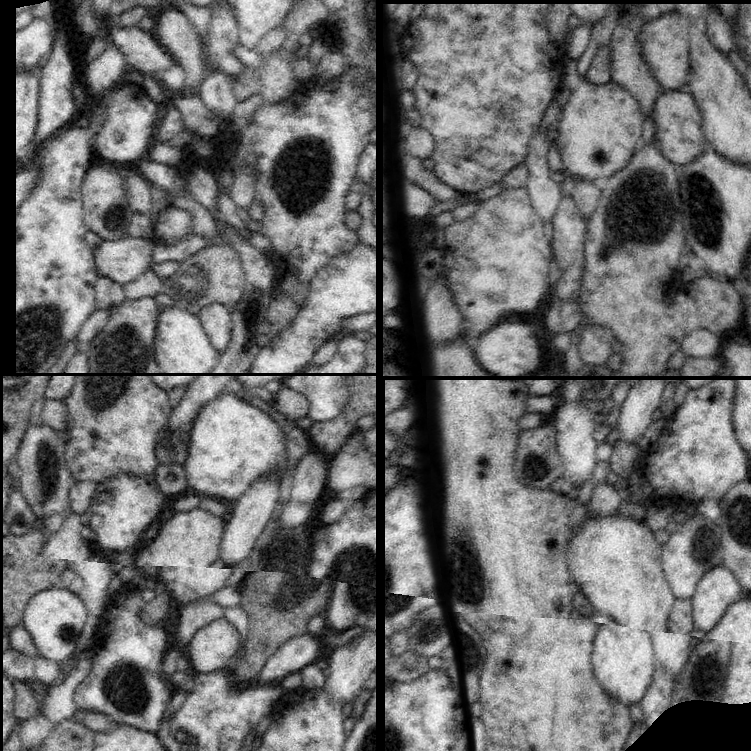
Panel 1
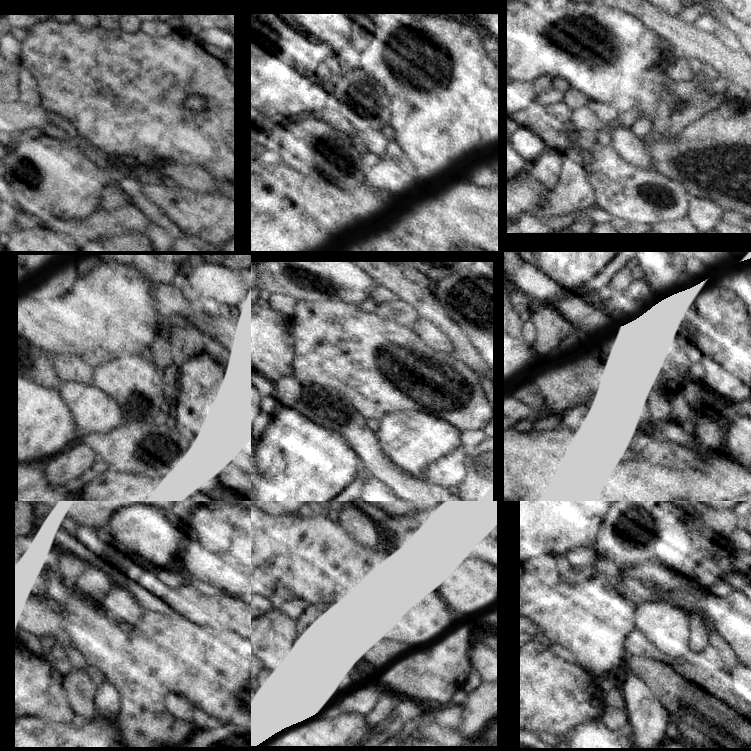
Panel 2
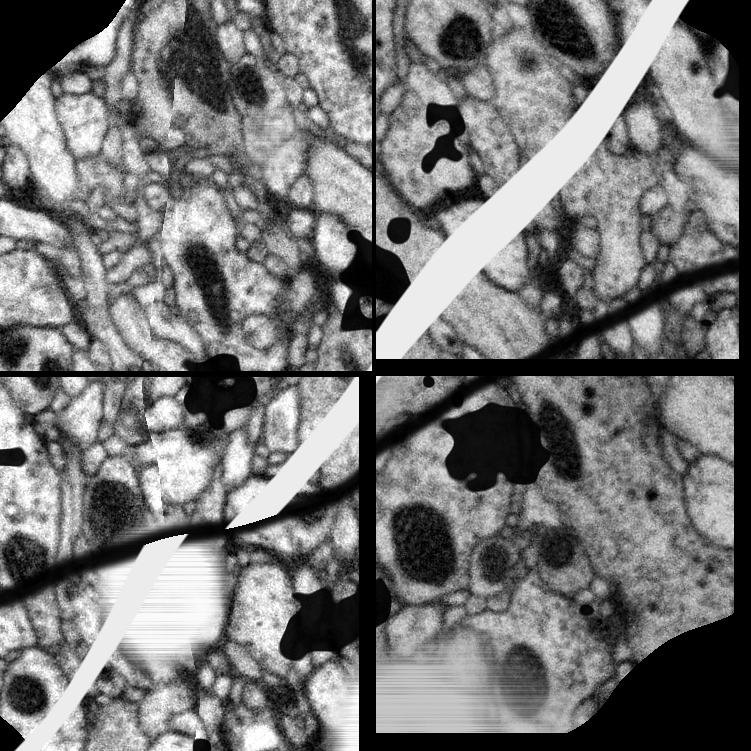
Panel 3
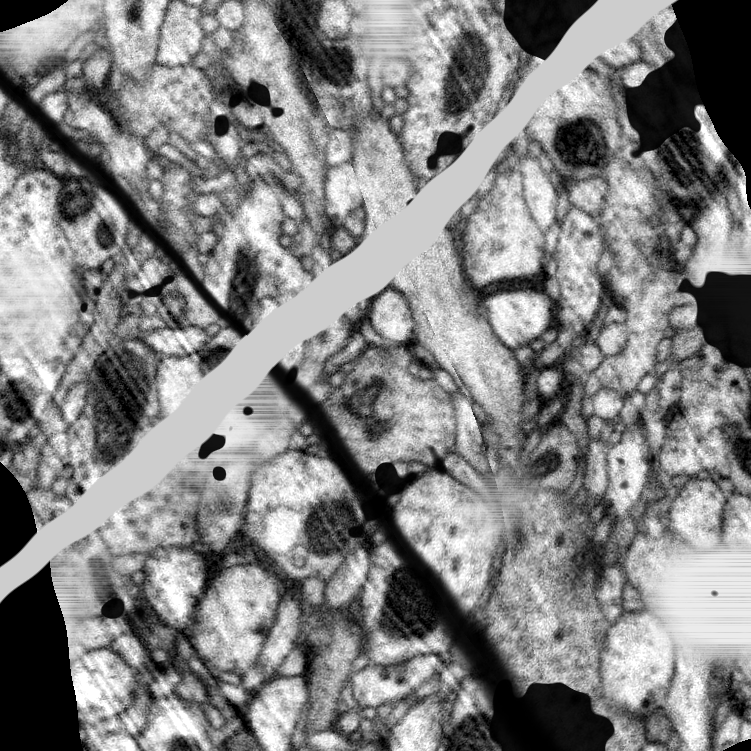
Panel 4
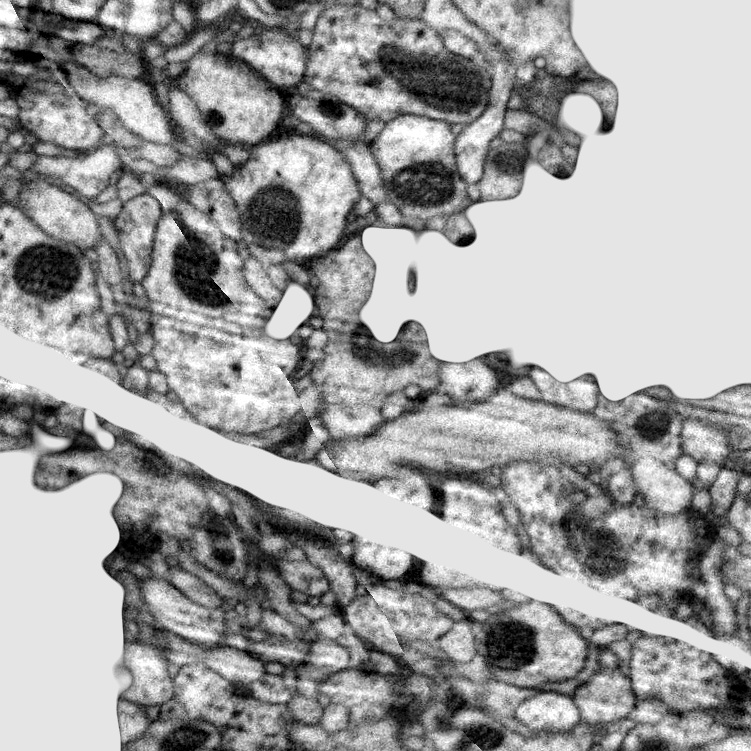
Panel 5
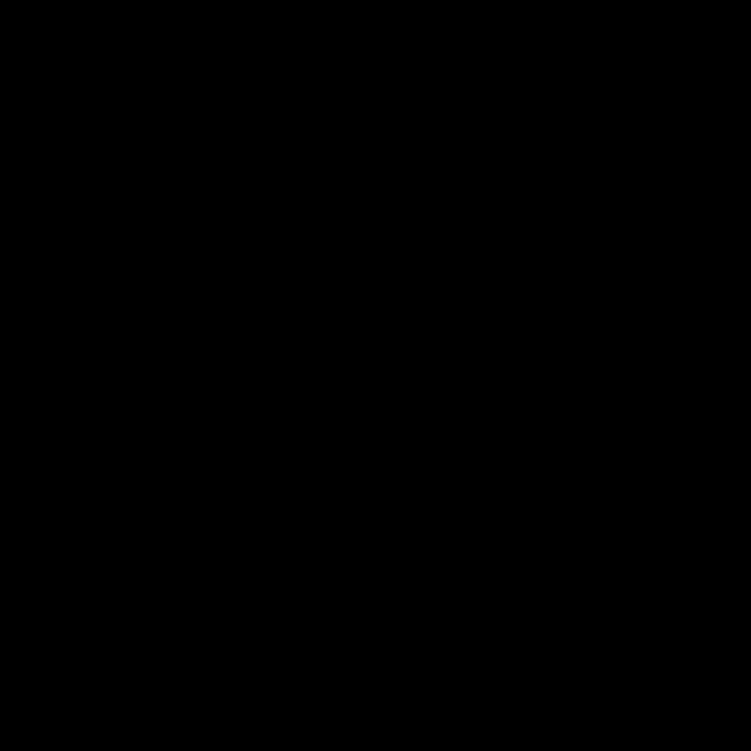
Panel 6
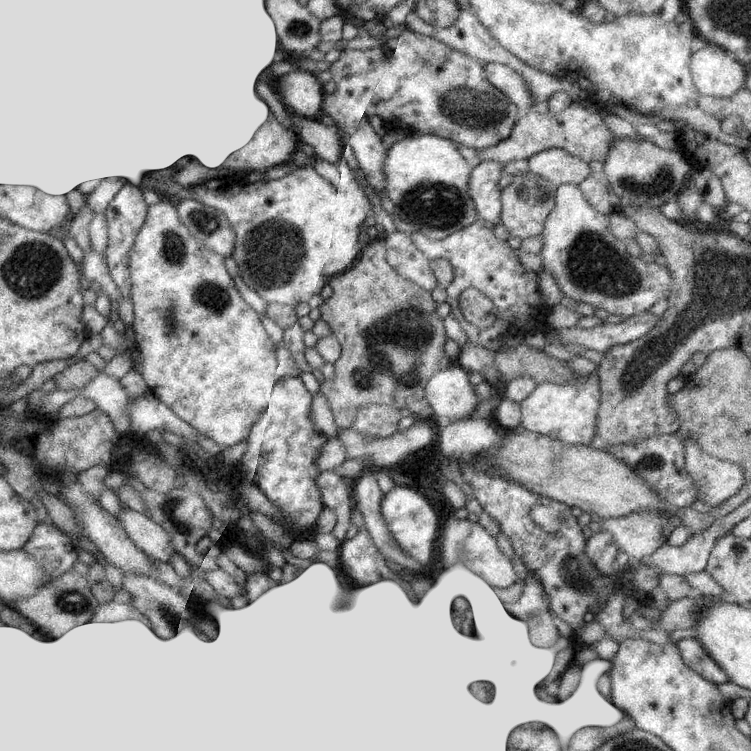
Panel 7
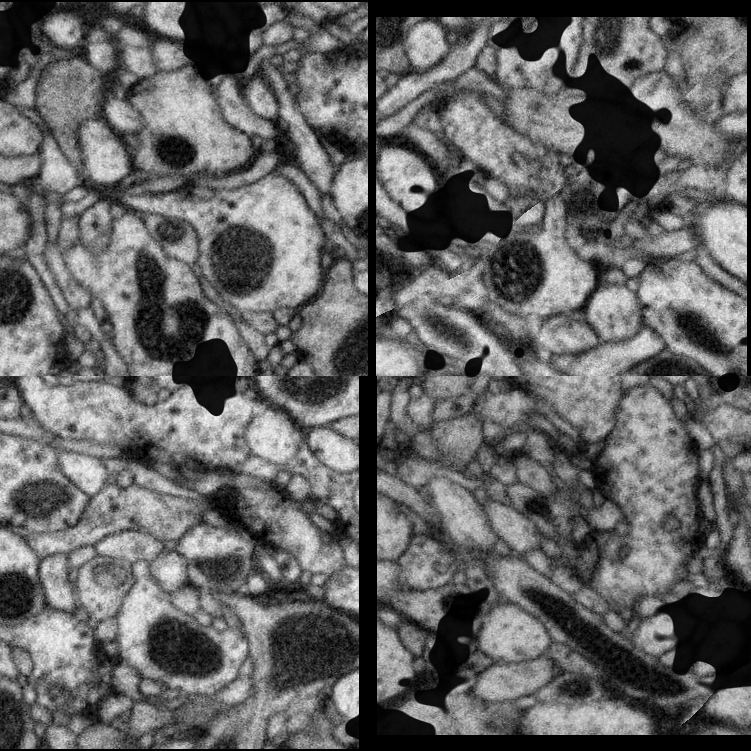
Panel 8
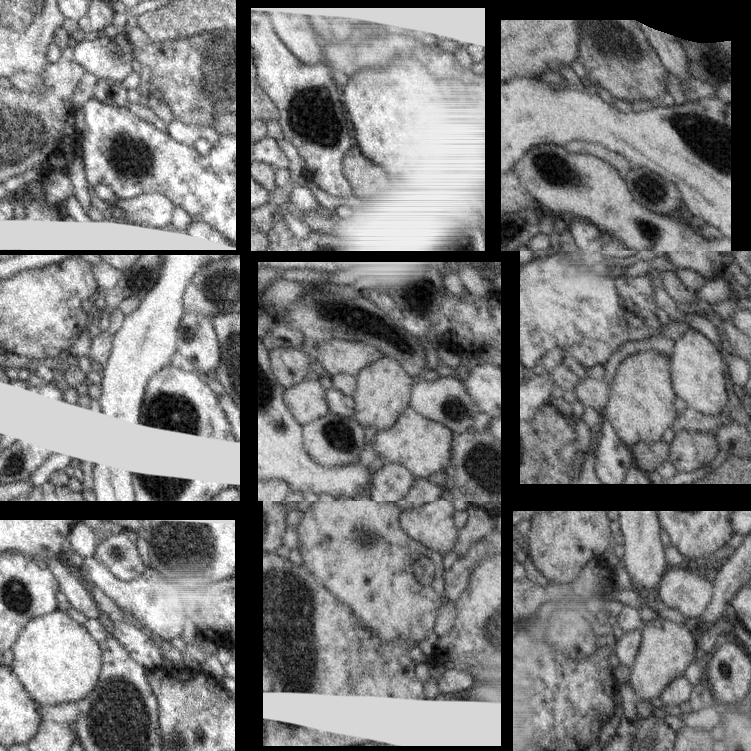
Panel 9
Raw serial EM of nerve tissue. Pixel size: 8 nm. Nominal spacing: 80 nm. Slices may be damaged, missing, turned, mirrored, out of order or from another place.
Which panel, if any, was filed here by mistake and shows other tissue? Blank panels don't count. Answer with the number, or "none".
9

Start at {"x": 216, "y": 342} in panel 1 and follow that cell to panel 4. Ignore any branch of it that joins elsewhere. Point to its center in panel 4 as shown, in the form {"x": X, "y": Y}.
{"x": 185, "y": 341}

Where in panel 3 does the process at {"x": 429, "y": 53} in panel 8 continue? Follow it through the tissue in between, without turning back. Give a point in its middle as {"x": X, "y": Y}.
{"x": 332, "y": 240}

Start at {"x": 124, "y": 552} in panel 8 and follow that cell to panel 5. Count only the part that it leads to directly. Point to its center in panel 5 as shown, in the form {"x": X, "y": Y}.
{"x": 521, "y": 120}

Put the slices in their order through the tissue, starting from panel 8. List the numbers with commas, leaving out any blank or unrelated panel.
8, 7, 5, 4, 3, 2, 1

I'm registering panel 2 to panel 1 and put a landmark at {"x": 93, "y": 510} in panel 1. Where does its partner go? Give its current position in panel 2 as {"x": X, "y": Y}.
{"x": 272, "y": 312}

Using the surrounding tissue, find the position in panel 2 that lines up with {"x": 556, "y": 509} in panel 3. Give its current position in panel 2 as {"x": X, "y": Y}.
{"x": 371, "y": 190}

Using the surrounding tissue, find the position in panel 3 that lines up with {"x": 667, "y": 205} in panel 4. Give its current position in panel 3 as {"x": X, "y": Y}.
{"x": 559, "y": 74}

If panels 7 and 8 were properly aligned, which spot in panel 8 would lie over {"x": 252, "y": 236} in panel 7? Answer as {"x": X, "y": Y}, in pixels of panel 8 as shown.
{"x": 223, "y": 243}

